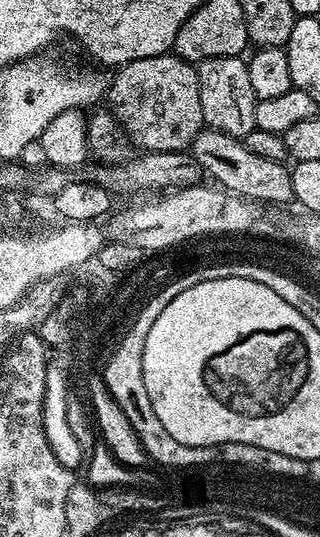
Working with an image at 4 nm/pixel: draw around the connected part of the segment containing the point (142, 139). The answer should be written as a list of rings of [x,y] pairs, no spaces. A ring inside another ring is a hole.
[[[162,53],[149,59],[137,59],[122,66],[116,77],[109,81],[109,101],[114,106],[116,122],[129,138],[132,146],[148,153],[183,151],[195,140],[196,135],[204,128],[201,115],[201,91],[197,83],[198,68],[190,61],[182,61],[171,53]]]

